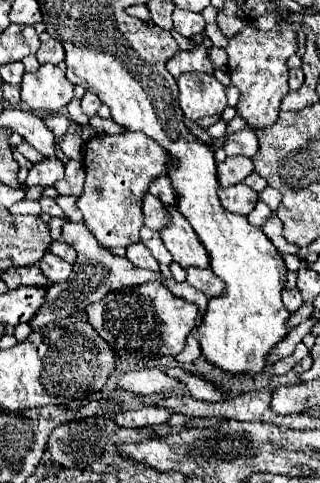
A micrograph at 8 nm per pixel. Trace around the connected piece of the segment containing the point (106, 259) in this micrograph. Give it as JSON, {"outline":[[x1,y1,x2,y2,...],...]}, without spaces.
{"outline":[[67,222,63,226,63,240,77,250,77,268,83,268,83,274,71,274,71,278,67,282,57,282,47,288,47,298,45,298,43,310,39,310,39,314,35,314,35,318,31,318,31,322,29,322,31,330,45,328,63,318,75,316,77,312,85,312,85,308,91,302,99,302,107,292,115,292,125,286,137,286,147,280,159,280,159,282,163,280,161,274,155,274,155,272,151,274,151,270,141,270,135,264,131,264,127,258,113,256,107,248,99,246,95,236,83,224]]}

